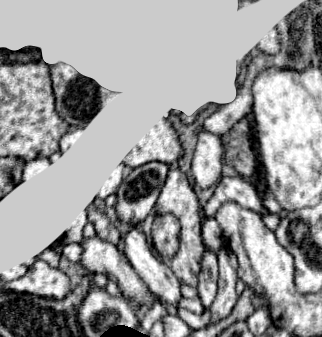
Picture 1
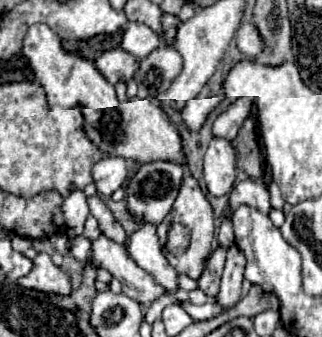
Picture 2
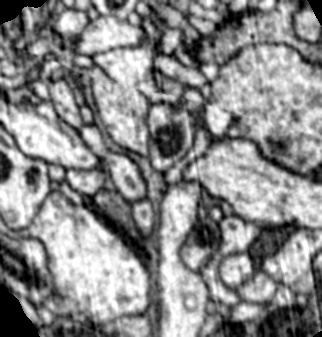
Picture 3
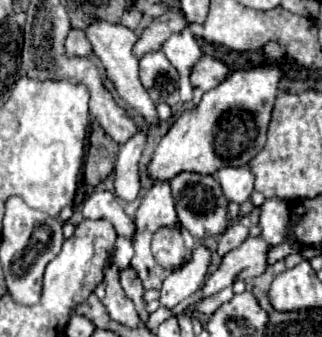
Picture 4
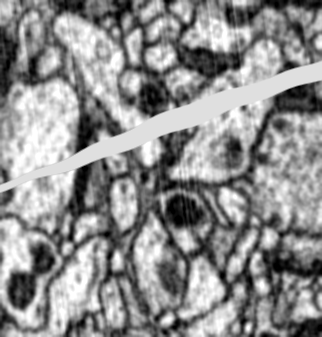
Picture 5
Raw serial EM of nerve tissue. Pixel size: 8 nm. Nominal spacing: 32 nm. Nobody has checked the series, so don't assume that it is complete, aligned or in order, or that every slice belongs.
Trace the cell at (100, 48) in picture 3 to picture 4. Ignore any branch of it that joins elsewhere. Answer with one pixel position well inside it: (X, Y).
(244, 263)

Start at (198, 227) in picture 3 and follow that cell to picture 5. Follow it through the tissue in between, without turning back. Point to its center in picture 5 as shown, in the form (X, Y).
(140, 87)

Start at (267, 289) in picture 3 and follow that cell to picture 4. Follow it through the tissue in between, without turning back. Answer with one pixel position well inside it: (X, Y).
(173, 21)

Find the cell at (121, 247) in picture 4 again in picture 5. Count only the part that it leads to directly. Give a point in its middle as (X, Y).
(116, 261)

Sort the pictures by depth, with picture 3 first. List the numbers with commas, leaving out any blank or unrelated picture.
3, 5, 2, 1, 4

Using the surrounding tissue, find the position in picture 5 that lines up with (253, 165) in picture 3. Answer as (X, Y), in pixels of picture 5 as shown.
(235, 147)

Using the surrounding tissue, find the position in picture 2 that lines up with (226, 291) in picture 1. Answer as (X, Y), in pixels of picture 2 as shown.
(229, 288)

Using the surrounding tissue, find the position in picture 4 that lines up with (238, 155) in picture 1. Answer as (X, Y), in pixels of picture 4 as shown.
(98, 164)

